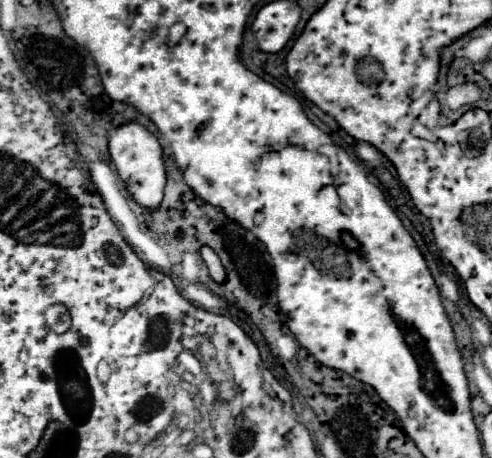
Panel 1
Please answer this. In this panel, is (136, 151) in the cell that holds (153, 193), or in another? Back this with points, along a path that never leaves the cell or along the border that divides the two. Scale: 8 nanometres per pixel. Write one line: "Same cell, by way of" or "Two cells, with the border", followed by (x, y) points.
Same cell, by way of (142, 172)

